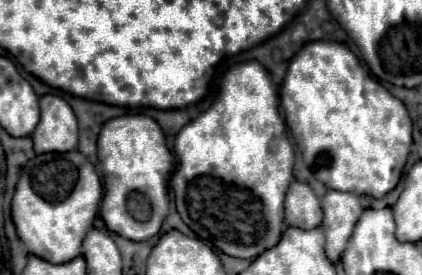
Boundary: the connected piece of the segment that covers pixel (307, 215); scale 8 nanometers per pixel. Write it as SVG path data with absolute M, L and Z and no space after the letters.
M293 180L285 198L285 224L297 226L301 230L311 230L317 228L321 222L323 214L319 198L307 184Z

